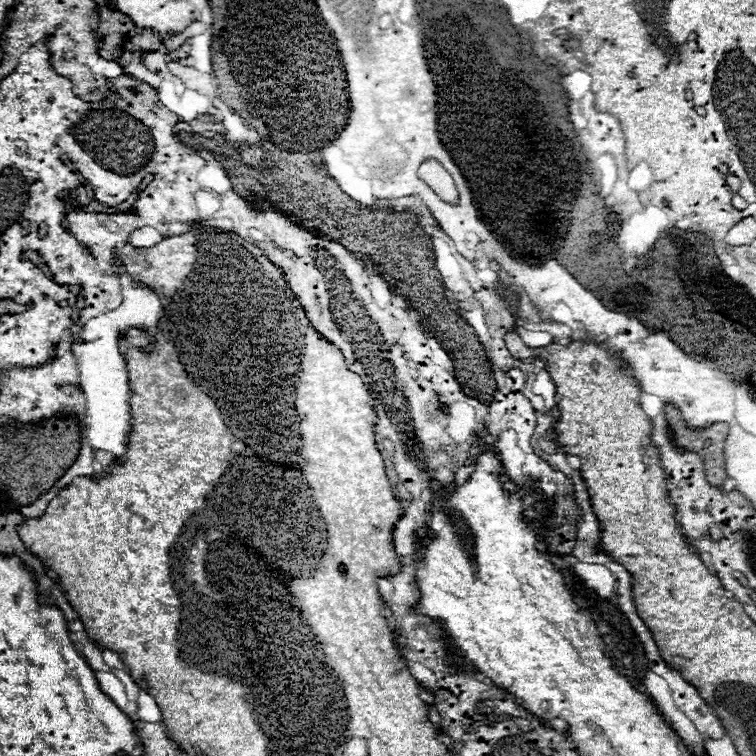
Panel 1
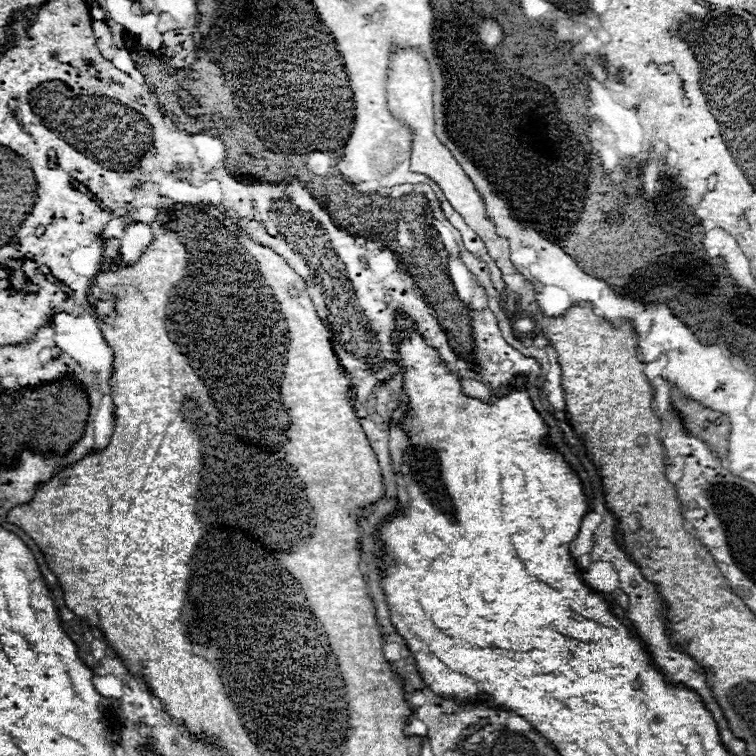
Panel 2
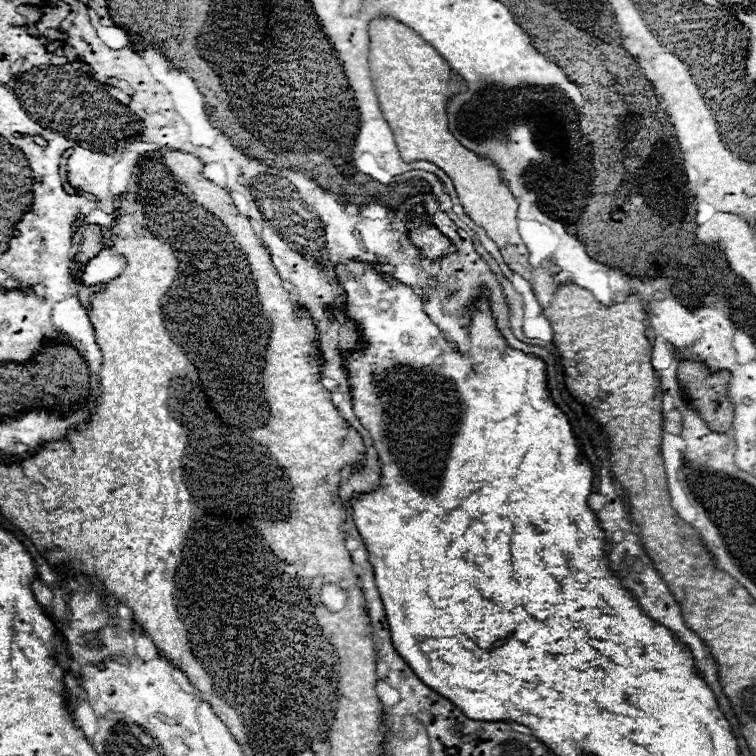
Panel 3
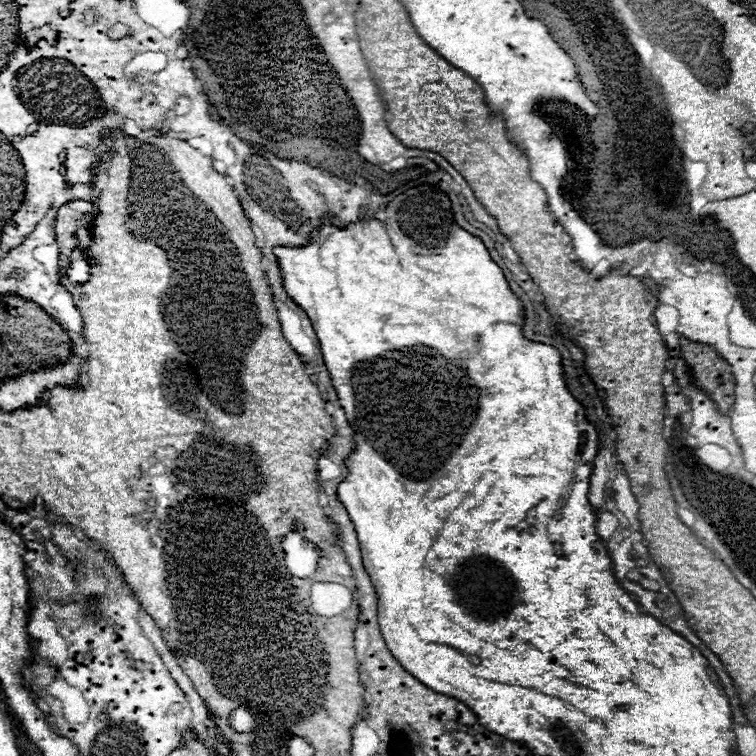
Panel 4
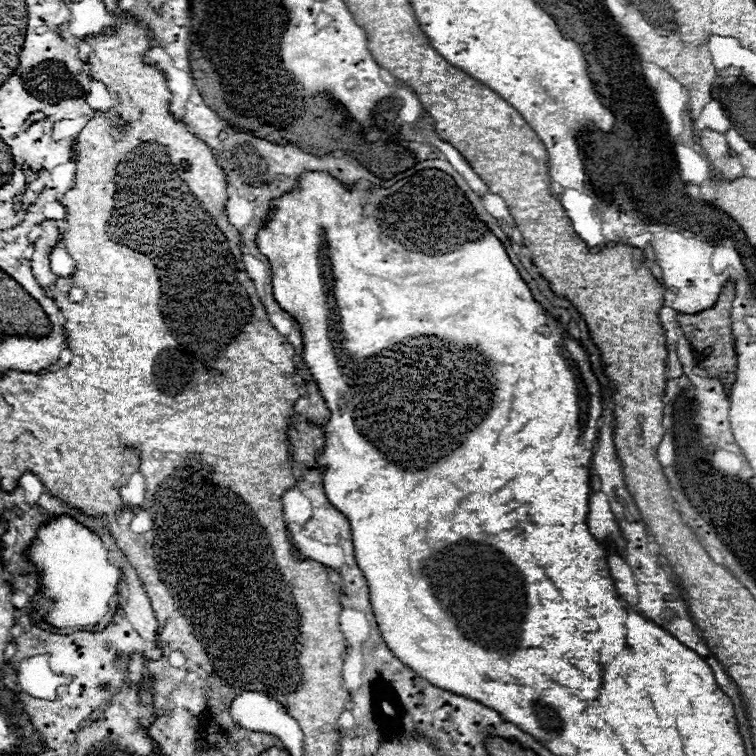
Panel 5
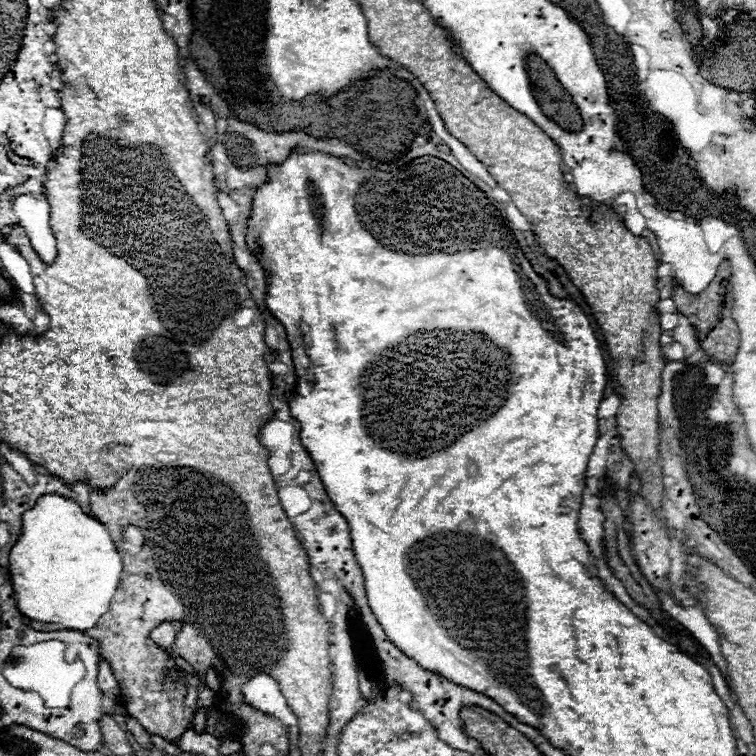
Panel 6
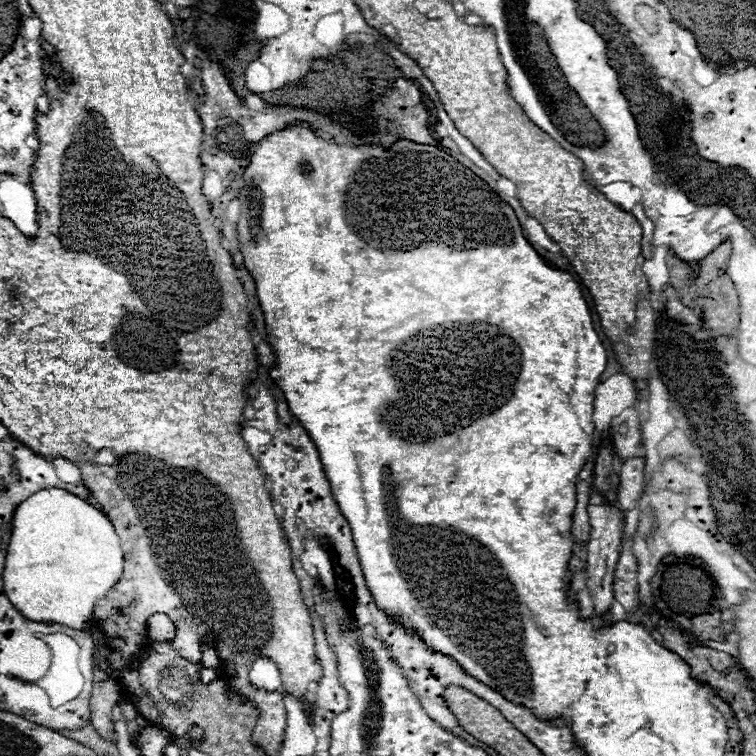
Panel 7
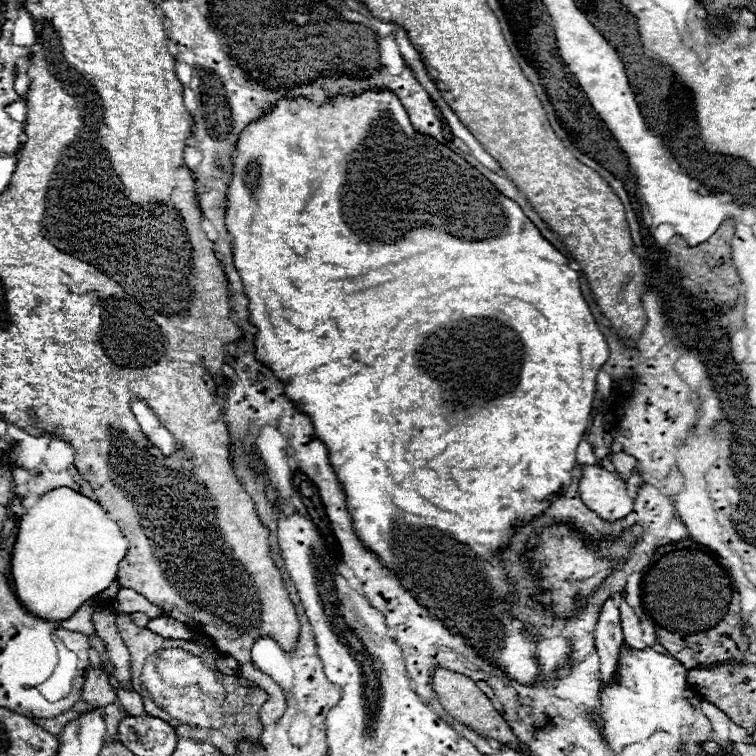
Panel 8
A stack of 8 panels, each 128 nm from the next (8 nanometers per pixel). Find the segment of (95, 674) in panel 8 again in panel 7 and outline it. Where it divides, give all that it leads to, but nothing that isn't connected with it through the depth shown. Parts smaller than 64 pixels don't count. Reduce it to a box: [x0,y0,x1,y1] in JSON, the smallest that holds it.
[90,678,122,736]

